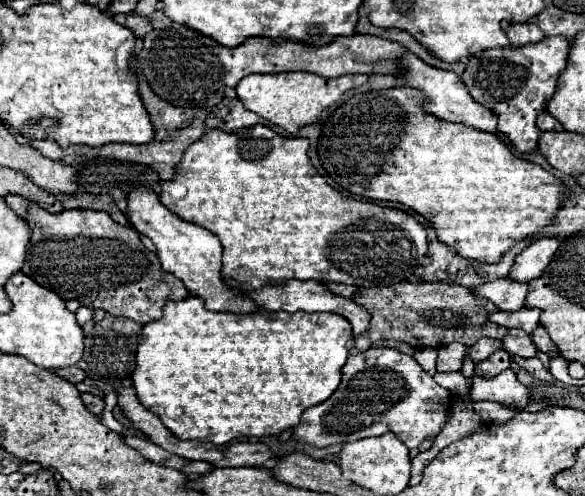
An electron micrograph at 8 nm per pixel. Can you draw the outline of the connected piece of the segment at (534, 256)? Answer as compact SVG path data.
M546 236L546 238L534 240L530 246L526 246L516 256L516 262L512 266L510 278L518 280L518 282L534 280L550 264L556 248L558 248L558 238L556 236Z

